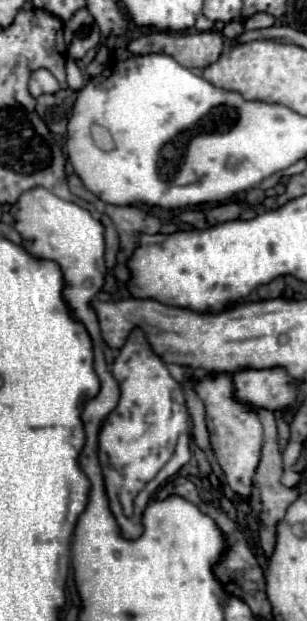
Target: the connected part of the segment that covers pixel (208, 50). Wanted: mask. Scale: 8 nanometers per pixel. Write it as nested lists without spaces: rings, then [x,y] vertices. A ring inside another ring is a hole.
[[[154,32],[140,36],[128,44],[132,54],[154,54],[162,52],[176,58],[186,68],[206,68],[216,62],[222,54],[222,34],[218,32],[196,32],[196,34],[168,34]]]

